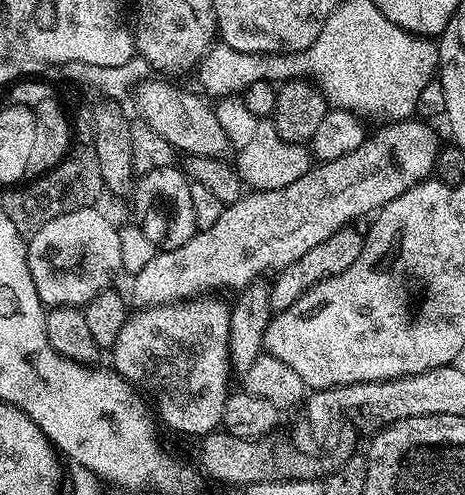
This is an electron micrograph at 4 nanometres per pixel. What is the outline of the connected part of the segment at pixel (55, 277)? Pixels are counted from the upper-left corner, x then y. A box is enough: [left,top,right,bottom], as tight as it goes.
[27,207,121,309]

